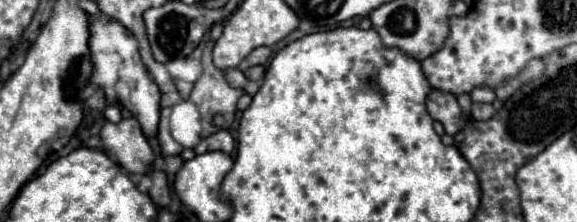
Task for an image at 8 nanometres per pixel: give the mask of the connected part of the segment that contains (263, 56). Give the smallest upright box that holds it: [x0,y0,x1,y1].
[238,47,272,71]

